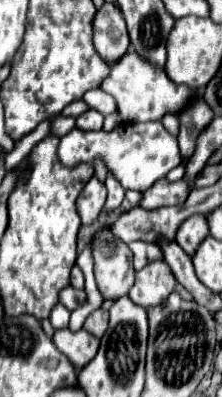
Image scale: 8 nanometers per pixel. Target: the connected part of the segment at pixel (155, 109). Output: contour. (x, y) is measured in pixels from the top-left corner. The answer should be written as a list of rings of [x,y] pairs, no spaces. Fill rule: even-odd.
[[[128,51],[122,59],[110,65],[110,73],[108,77],[104,77],[100,89],[116,99],[118,113],[124,123],[160,121],[164,113],[182,111],[182,107],[186,107],[186,99],[190,99],[190,95],[196,95],[194,91],[188,91],[188,87],[172,83],[164,69],[150,65],[144,59],[138,59],[134,51]]]

